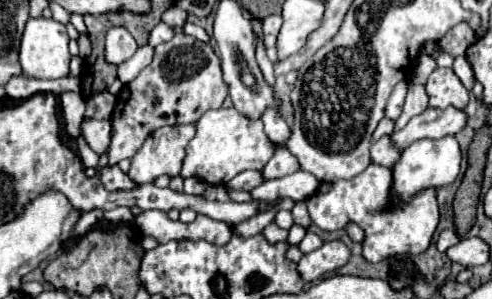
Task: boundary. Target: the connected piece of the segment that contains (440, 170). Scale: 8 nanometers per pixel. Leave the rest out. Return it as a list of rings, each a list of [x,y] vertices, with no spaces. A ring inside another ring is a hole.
[[[453,135],[441,137],[441,139],[421,139],[413,145],[409,145],[401,159],[393,165],[393,193],[411,199],[425,187],[445,187],[451,185],[459,175],[459,163],[461,163],[461,149]]]

